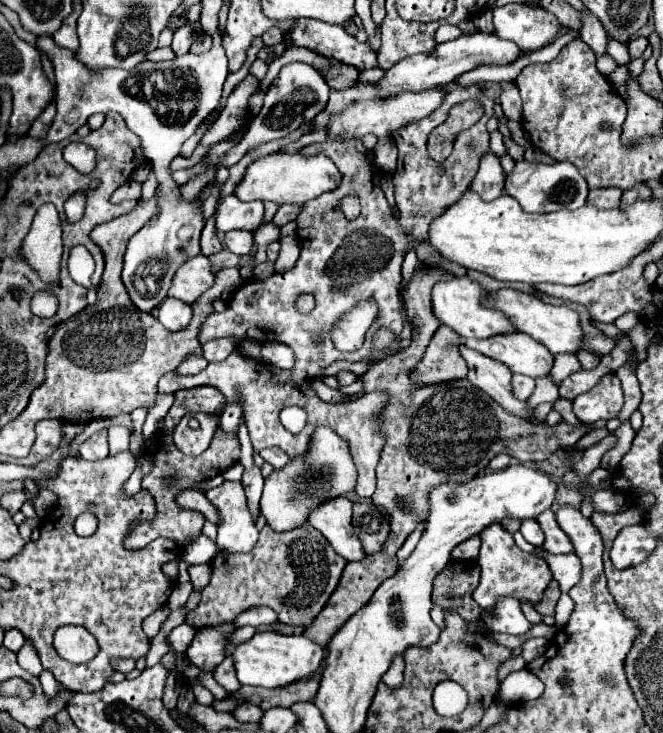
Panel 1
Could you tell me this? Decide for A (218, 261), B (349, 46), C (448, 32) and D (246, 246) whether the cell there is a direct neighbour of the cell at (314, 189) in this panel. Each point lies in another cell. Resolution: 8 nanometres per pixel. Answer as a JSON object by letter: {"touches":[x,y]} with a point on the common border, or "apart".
{"A":"apart","B":"apart","C":"apart","D":"apart"}

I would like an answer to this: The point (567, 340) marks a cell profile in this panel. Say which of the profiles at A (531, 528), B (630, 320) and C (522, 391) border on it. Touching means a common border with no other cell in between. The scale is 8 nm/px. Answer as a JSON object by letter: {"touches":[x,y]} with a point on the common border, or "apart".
{"A":"apart","B":"apart","C":"apart"}

